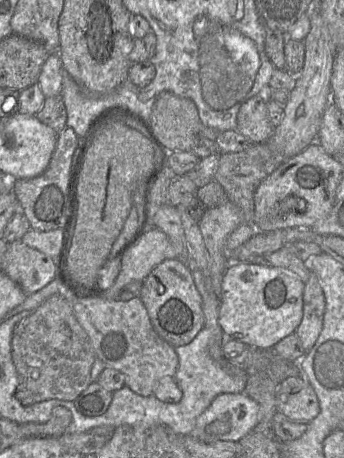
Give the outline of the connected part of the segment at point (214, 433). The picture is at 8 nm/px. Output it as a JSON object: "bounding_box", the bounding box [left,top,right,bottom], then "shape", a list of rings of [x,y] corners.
{"bounding_box":[189,392,259,442],"shape":[[[245,392],[221,394],[198,416],[189,435],[203,442],[238,442],[258,421],[259,405]]]}

